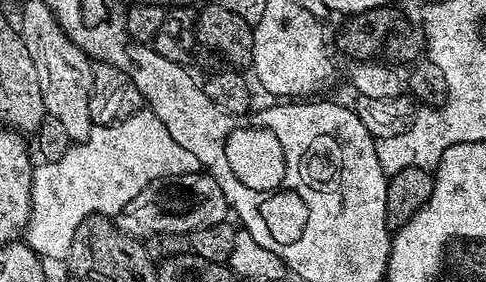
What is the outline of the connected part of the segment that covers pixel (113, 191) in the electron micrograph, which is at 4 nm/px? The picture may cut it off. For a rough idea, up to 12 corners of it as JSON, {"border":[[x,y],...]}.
{"border":[[161,118],[92,127],[31,174],[25,242],[66,261],[77,226],[162,173],[199,172]]}

